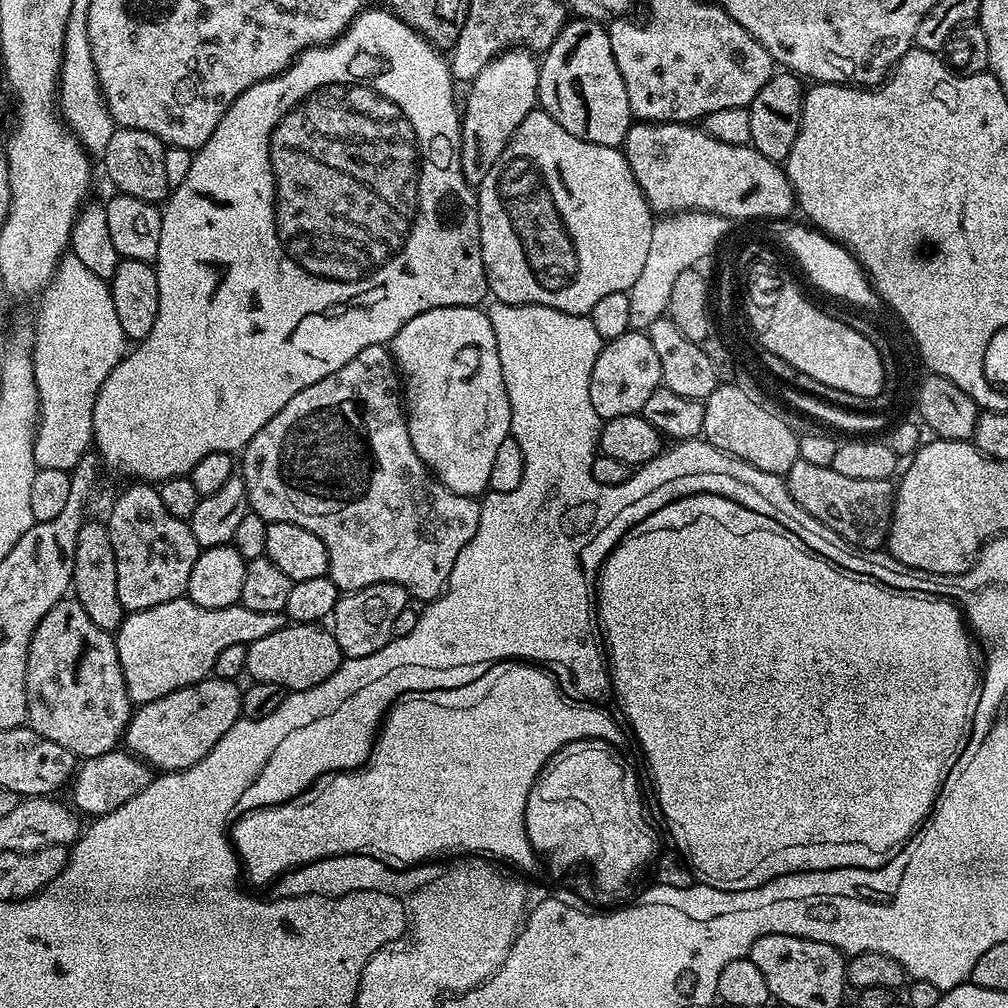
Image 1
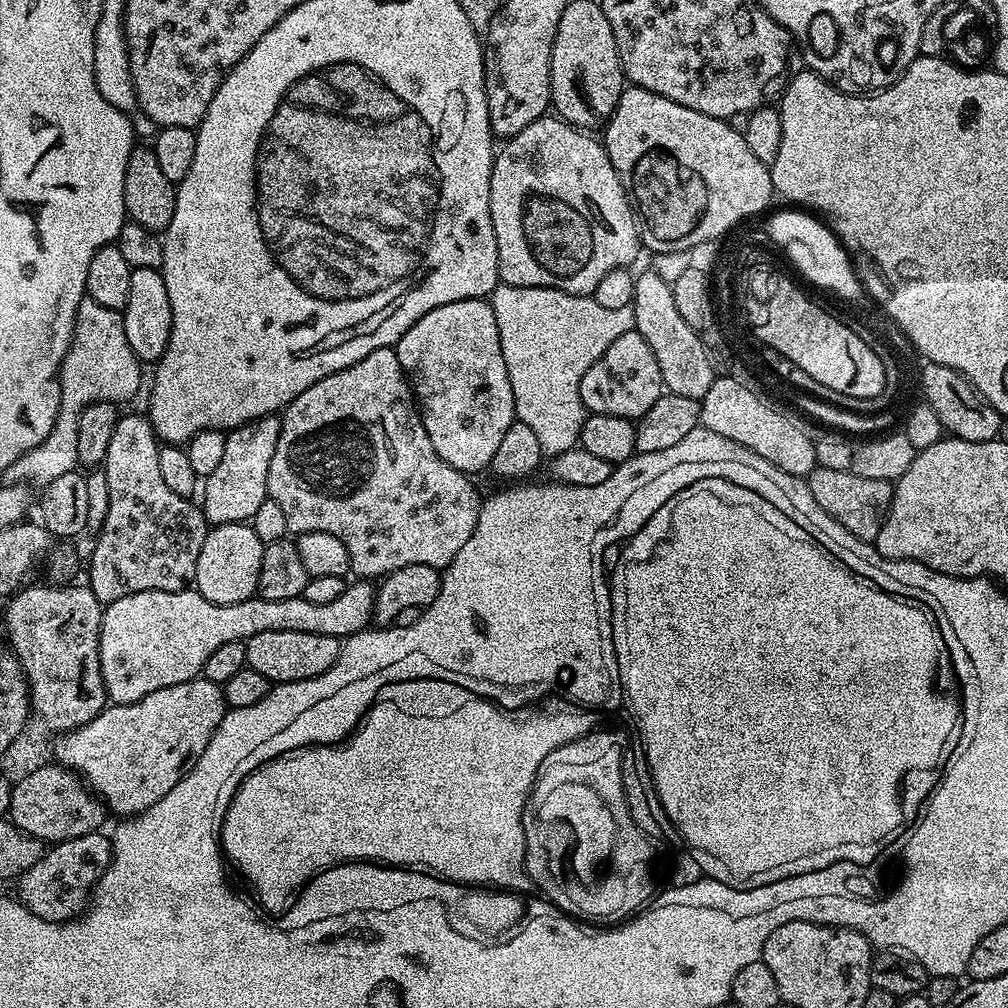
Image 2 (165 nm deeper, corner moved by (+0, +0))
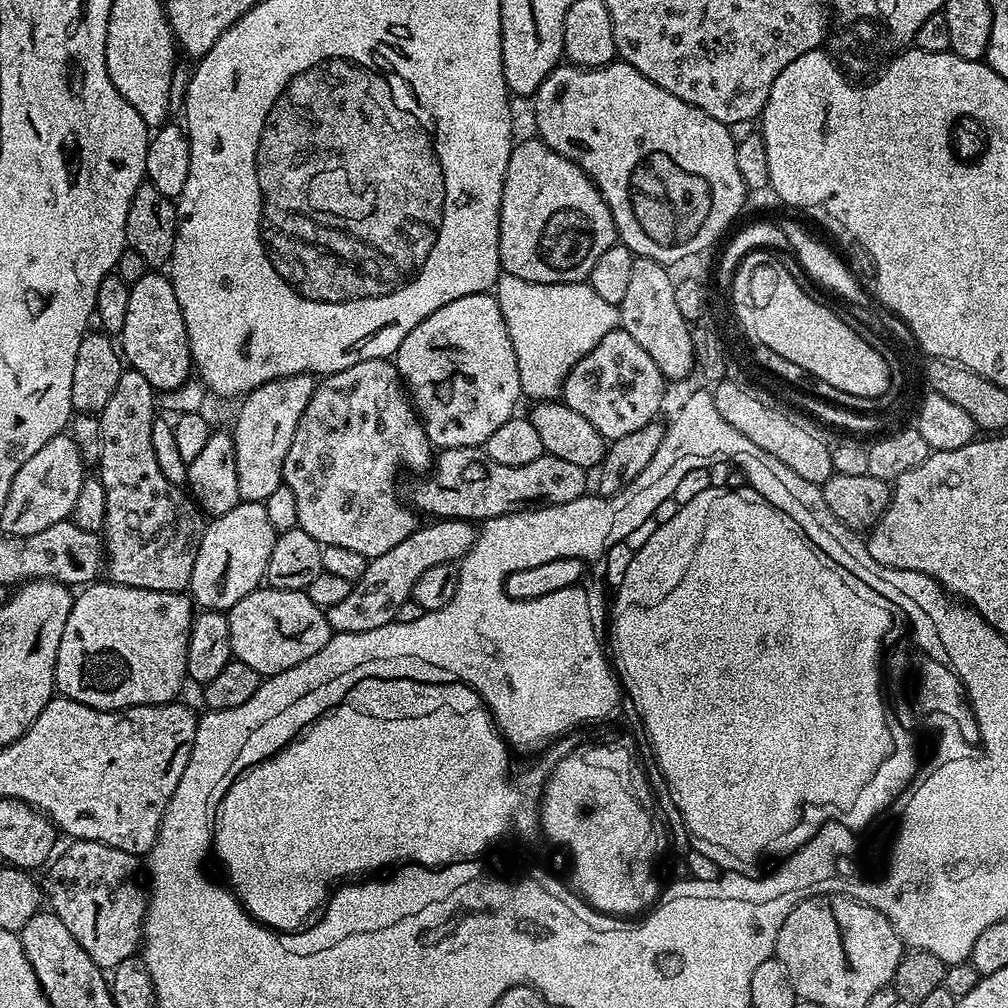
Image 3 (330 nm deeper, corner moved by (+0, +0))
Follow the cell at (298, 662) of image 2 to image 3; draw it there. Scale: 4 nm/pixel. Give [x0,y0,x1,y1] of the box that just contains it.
[227,586,333,678]

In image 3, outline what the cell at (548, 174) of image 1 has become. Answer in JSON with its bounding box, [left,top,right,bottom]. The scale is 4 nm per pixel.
[498,138,618,284]

